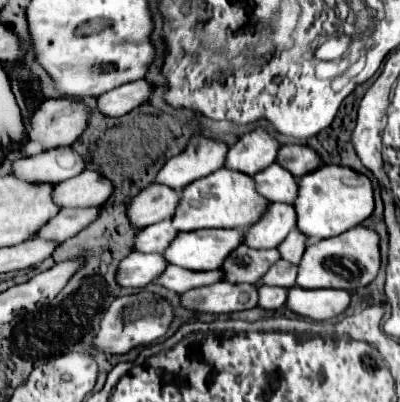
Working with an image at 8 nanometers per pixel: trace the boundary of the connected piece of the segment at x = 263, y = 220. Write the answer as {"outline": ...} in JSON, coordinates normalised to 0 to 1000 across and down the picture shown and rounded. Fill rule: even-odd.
{"outline":[[[683,502],[653,542],[608,572],[608,602],[623,617],[693,617],[738,567],[738,517]]]}

